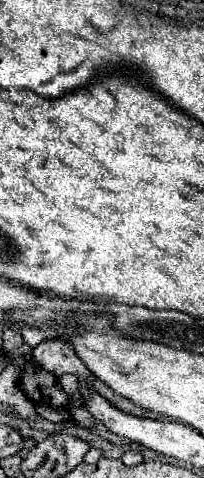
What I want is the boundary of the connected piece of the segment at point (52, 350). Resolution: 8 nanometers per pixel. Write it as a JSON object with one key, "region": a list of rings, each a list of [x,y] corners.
{"region":[[[59,338],[43,340],[37,348],[33,348],[33,360],[37,362],[37,366],[49,370],[57,378],[71,372],[79,376],[85,386],[93,386],[93,378],[89,370],[81,364],[79,356],[75,356],[75,350],[71,348],[69,342],[63,342]]]}

